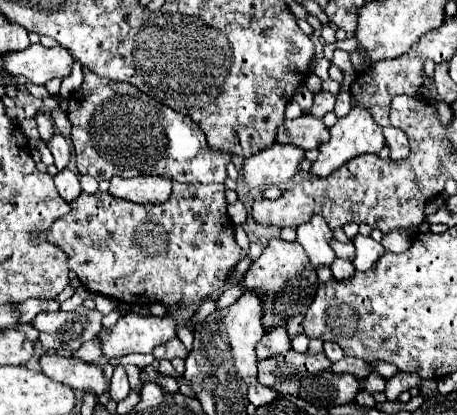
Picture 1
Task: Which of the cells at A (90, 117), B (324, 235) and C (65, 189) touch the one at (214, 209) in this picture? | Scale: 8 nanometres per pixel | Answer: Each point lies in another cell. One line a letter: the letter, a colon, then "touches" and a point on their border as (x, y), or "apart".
A: touches (197, 183)
B: apart
C: touches (76, 196)

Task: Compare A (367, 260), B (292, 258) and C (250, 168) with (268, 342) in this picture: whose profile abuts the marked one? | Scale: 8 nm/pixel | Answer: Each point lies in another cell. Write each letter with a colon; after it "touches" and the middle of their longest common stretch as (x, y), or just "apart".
A: apart
B: touches (286, 329)
C: apart

